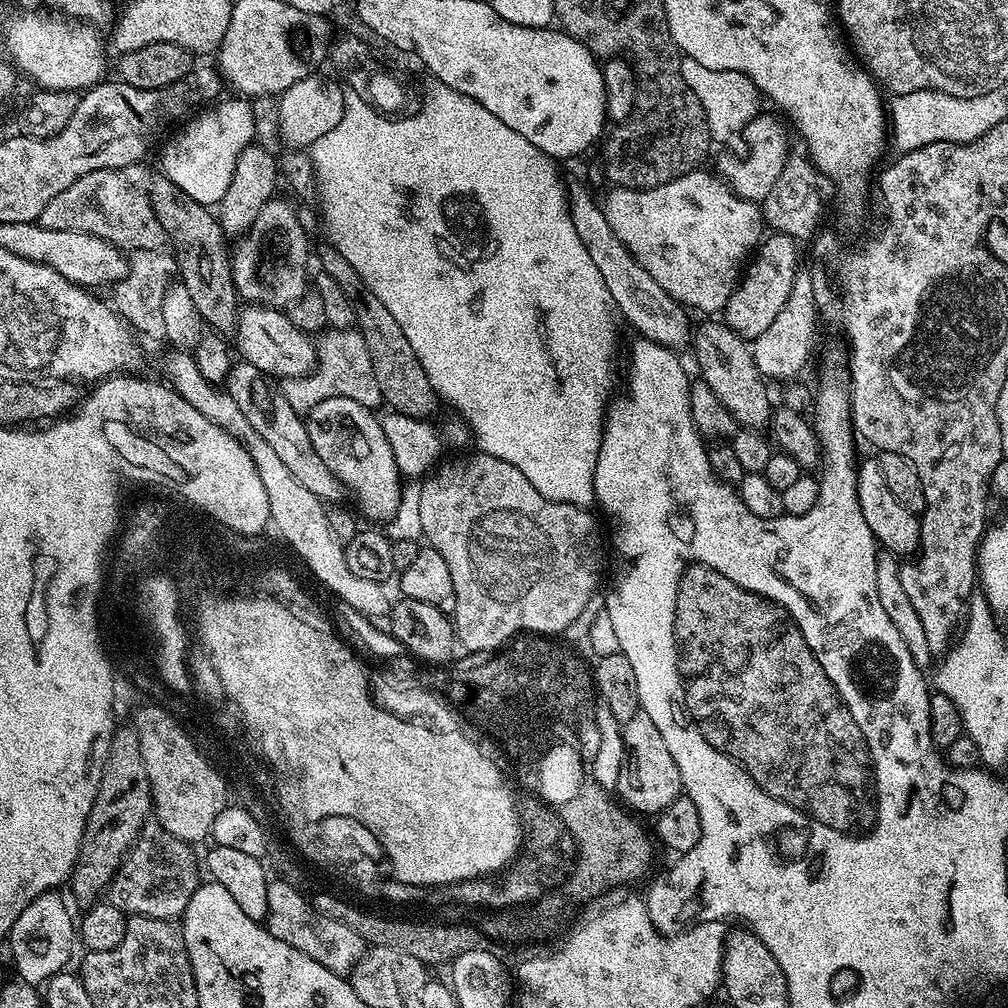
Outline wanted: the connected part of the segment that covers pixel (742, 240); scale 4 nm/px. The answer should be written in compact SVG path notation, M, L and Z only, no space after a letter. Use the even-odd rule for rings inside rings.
M705 170L687 172L678 178L674 178L670 182L666 182L662 186L654 186L653 188L613 187L611 189L612 193L610 193L605 200L602 200L602 207L606 222L610 222L610 230L614 230L614 234L618 234L618 238L626 246L628 253L630 253L631 256L654 277L654 282L658 282L663 290L666 290L666 292L670 294L672 299L676 300L677 303L683 305L684 308L688 310L697 308L700 312L716 312L716 314L720 314L723 313L726 302L730 298L730 294L738 286L738 281L742 276L742 269L745 267L750 253L759 245L766 225L761 209L757 207L753 201L744 200L741 196L735 196L732 189L720 179L719 175L713 174L711 171L709 171L710 173L704 171Z

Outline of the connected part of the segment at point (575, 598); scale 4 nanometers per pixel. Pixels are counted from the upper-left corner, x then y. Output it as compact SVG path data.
M477 451L476 456L464 456L461 460L452 460L449 464L441 463L439 467L435 469L423 481L424 485L420 488L420 512L418 512L418 519L422 522L422 530L424 531L423 539L434 550L438 550L438 554L442 554L442 558L446 558L446 566L450 566L450 578L454 578L454 594L456 595L456 610L454 613L454 627L456 629L456 636L460 640L461 649L466 653L474 652L474 654L480 654L484 649L488 648L488 645L493 646L499 640L503 640L504 636L515 637L519 632L544 632L540 634L552 634L548 632L564 632L580 615L584 612L584 607L592 600L592 595L596 592L596 587L600 584L600 563L603 562L604 556L600 553L600 528L596 525L596 520L591 516L591 511L588 508L579 508L576 504L563 504L562 502L554 502L550 498L546 498L542 494L538 494L538 490L534 490L534 486L530 486L530 481L527 480L526 474L522 474L522 470L518 470L518 466L510 466L510 462L502 462L502 458L494 458L490 454L486 454L482 451Z

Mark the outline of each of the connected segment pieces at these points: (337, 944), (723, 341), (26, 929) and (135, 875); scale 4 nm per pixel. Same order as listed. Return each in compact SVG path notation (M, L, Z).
M281 878L269 883L266 906L268 932L274 934L274 938L279 938L285 948L293 948L306 958L314 958L314 962L321 964L325 972L333 972L341 978L347 977L366 951L366 942L354 930L314 910L314 906L303 893Z
M717 322L701 326L700 333L697 331L694 336L695 346L696 364L700 367L698 376L710 386L737 425L753 430L767 429L774 411L774 403L772 404L771 398L768 397L769 385L754 362L749 341L734 334L734 330L730 330L727 324Z
M59 891L43 892L34 898L18 914L18 922L14 922L9 932L7 943L12 944L12 960L16 963L15 975L25 984L43 985L51 976L57 976L69 967L68 959L72 956L72 943L78 940L78 928L74 916L68 913Z
M155 822L145 823L140 837L132 845L106 889L107 903L118 906L125 914L149 916L163 920L183 917L190 898L202 883L202 868L193 845L174 838Z

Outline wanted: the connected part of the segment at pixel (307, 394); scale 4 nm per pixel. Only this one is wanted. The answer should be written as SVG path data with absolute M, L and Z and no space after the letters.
M328 328L319 333L315 346L316 367L307 376L284 380L282 384L282 394L296 412L307 414L314 406L318 406L318 402L326 402L326 398L350 398L363 408L373 410L384 404L378 382L374 378L374 366L370 362L366 342L359 330Z

